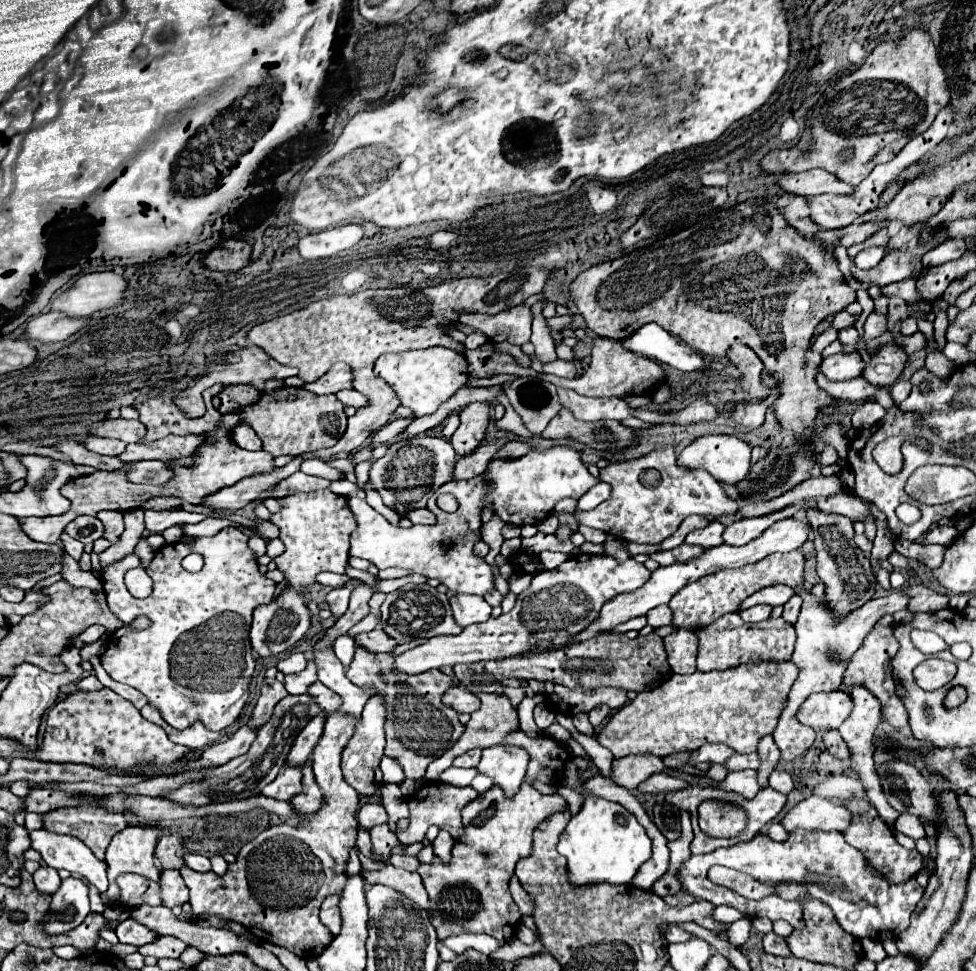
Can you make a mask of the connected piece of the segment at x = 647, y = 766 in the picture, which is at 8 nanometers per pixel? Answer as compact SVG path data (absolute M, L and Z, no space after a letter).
M634 754L614 760L612 770L614 770L614 782L628 790L634 790L642 780L646 780L656 772L668 772L666 764L654 754L638 754L638 756Z

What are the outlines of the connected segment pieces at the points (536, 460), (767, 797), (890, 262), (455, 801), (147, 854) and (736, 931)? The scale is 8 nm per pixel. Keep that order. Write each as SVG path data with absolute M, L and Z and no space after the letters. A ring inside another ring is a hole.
M556 444L546 450L530 450L520 458L492 458L482 474L470 480L452 480L438 488L432 488L428 498L428 508L438 514L436 524L424 526L414 524L410 528L390 524L380 512L376 512L360 492L350 494L350 508L356 514L358 530L352 532L350 544L352 556L370 560L378 570L382 568L404 568L418 572L426 578L438 578L452 592L480 594L494 590L494 566L488 564L482 556L474 554L474 544L480 540L480 514L486 508L492 508L496 516L505 523L525 525L542 522L562 498L578 500L602 478L588 472L582 462L582 452L572 444ZM440 492L456 492L458 510L448 514L436 506L436 496ZM512 512L512 514L510 514Z
M766 786L766 788L760 788L758 794L756 794L752 800L746 800L744 804L746 804L750 822L748 822L746 830L742 832L744 835L739 834L737 843L749 842L758 834L758 830L760 830L766 822L774 820L774 818L780 814L782 806L786 804L786 796L780 794L780 792L776 792L774 788Z
M924 224L890 226L890 230L888 230L890 240L888 240L886 256L870 270L860 270L852 265L851 276L856 280L880 286L900 281L908 276L918 279L920 268L922 268L922 264L918 264L920 256L938 244L938 242L934 242L934 244L928 244L926 248L920 248L918 232L922 228L928 228L928 226L924 226Z
M418 790L416 796L408 798L410 826L406 830L396 830L398 840L404 844L420 842L432 824L448 830L456 840L462 838L464 824L460 812L476 796L478 794L454 794L454 790Z
M138 824L138 826L128 826L128 828L124 828L122 832L116 834L116 838L112 840L112 844L110 844L108 852L106 852L106 858L104 858L104 862L106 862L106 866L108 866L109 887L100 897L102 902L105 902L105 905L109 904L106 902L119 901L119 889L116 884L116 878L118 878L120 874L134 872L134 874L150 878L150 880L154 880L154 882L158 882L158 880L162 878L162 872L158 870L158 860L156 860L156 856L154 856L160 830L162 830L162 828L160 828L158 824L154 824L154 826L142 826L142 824Z
M740 918L736 922L732 922L732 940L736 944L742 944L750 938L750 932L752 932L752 920L750 918Z

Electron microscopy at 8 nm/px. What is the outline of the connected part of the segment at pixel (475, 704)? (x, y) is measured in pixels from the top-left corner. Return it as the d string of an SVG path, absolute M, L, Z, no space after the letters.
M456 686L456 688L450 688L446 694L444 694L444 704L454 708L456 712L476 712L480 708L480 698L472 692L468 692L466 688L462 686Z

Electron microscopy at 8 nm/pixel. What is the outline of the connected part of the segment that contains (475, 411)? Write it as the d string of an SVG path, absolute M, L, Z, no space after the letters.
M488 400L470 402L462 408L460 426L452 434L452 440L450 440L458 456L472 452L484 440L484 432L490 422L490 414L492 414L492 404Z

